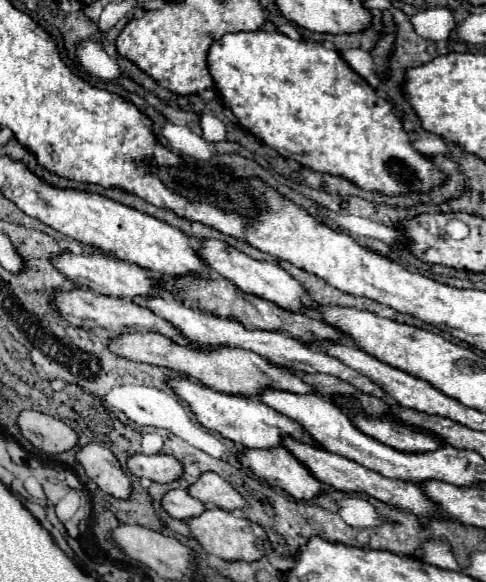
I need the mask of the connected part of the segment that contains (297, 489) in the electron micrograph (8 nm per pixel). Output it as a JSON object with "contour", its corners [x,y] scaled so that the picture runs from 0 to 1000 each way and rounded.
{"contour":[[[580,765],[556,771],[498,771],[490,789],[502,802],[519,806],[527,820],[551,826],[560,837],[576,837],[613,861],[634,861],[663,844],[658,826]]]}

